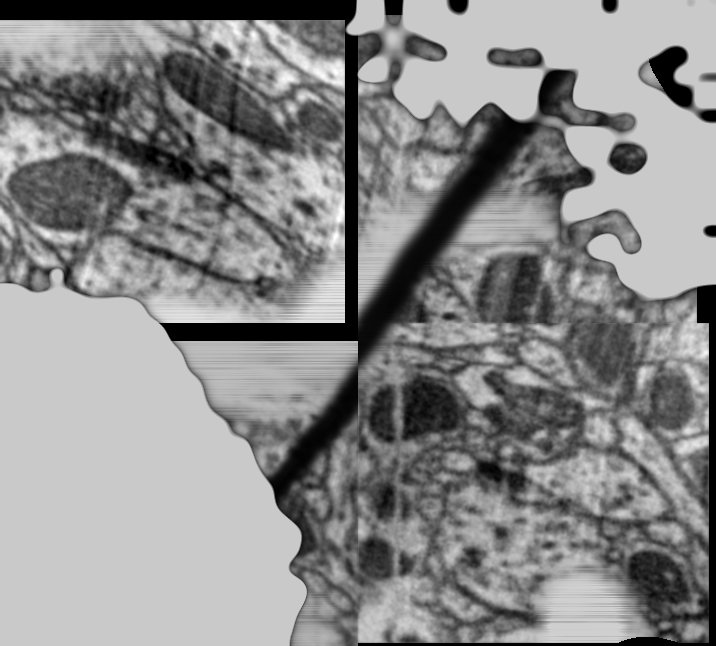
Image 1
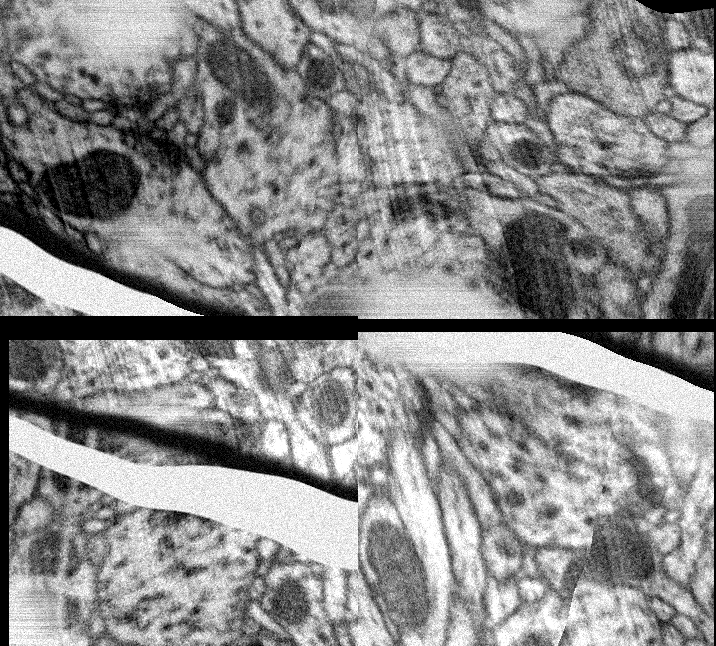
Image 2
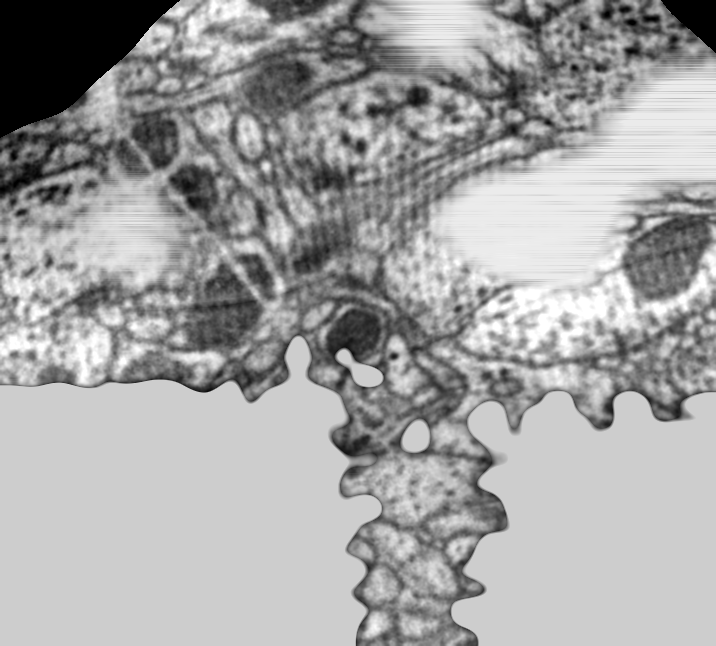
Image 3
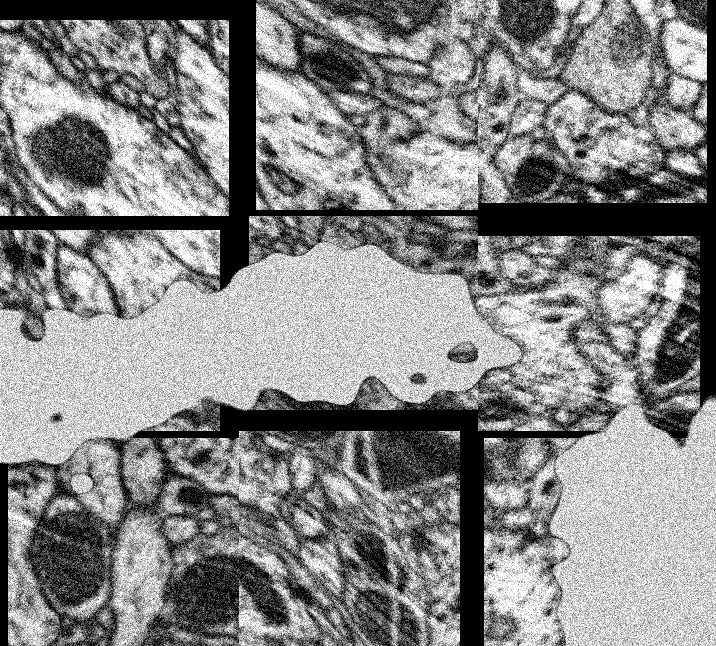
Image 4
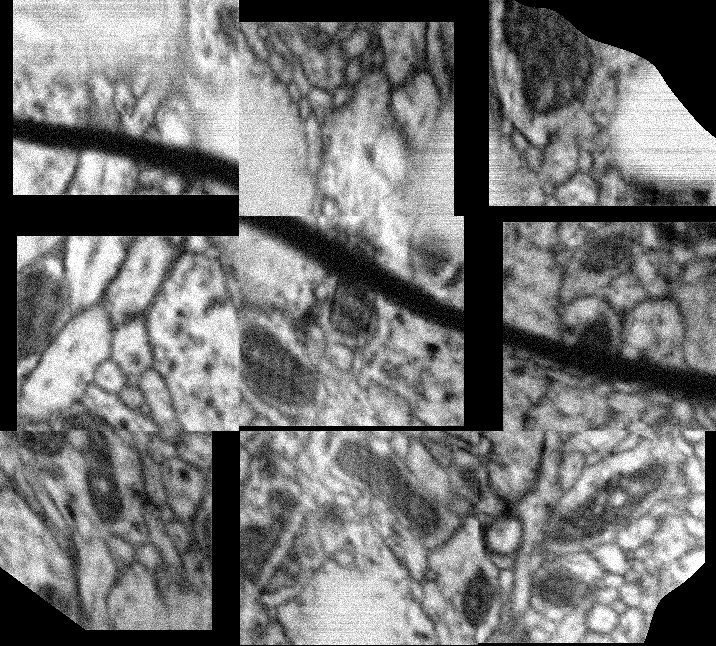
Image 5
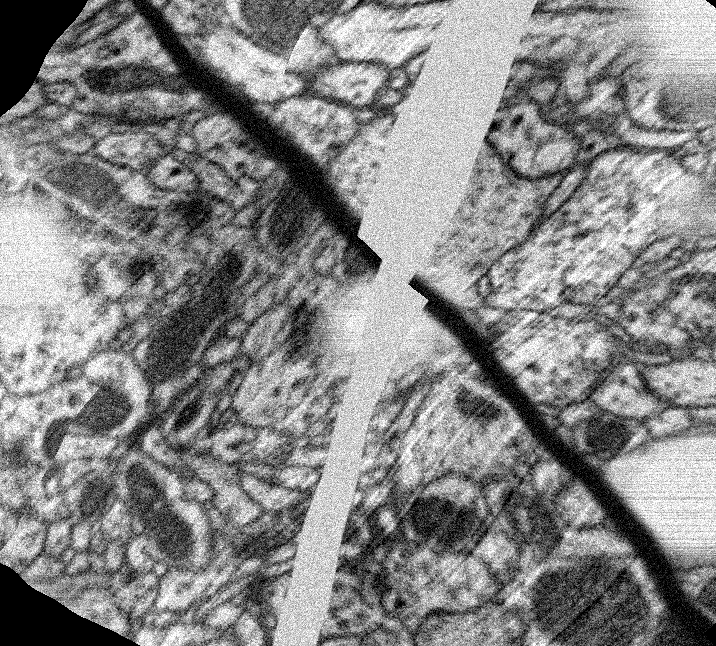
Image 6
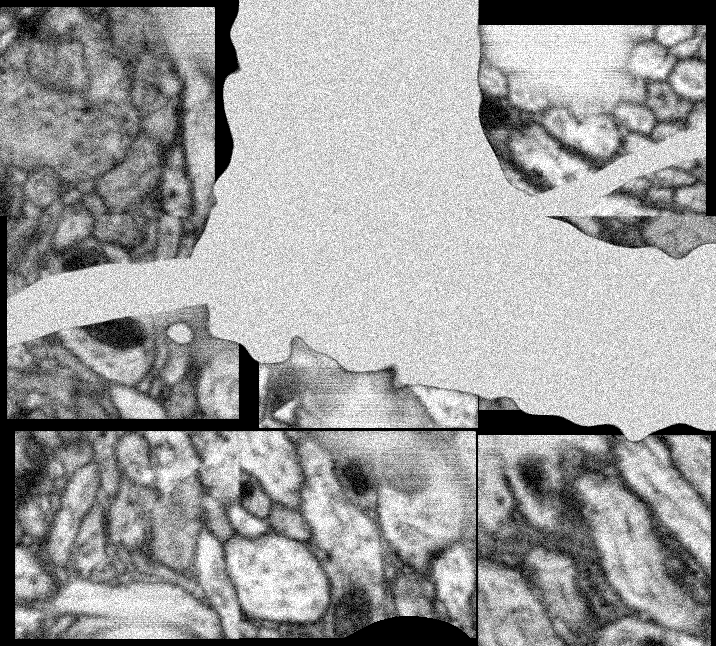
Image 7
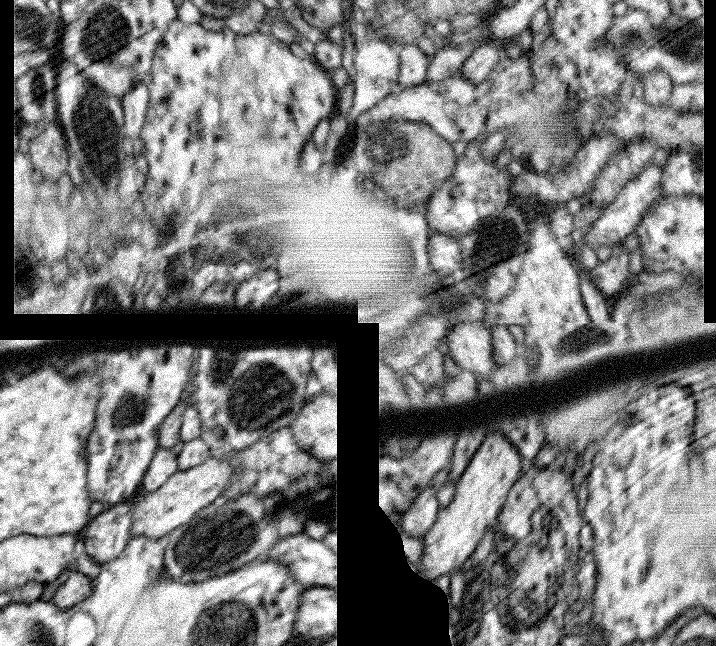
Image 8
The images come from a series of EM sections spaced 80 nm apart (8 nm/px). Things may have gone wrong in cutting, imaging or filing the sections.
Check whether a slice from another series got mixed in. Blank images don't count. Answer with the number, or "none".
7

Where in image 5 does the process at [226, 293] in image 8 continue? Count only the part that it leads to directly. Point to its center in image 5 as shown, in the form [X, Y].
[198, 448]

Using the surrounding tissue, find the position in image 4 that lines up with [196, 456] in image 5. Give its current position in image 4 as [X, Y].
[317, 534]

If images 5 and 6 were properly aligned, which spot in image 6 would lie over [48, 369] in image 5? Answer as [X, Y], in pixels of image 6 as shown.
[227, 36]

